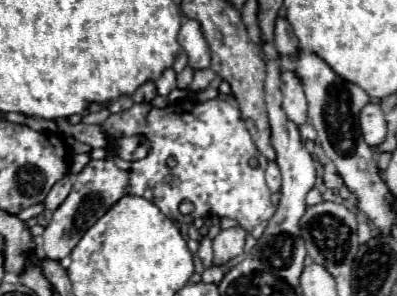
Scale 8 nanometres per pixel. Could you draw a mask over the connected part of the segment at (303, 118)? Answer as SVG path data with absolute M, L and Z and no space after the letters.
M291 70L281 72L281 92L283 92L283 110L287 118L301 126L307 122L307 100L303 96L301 80Z

